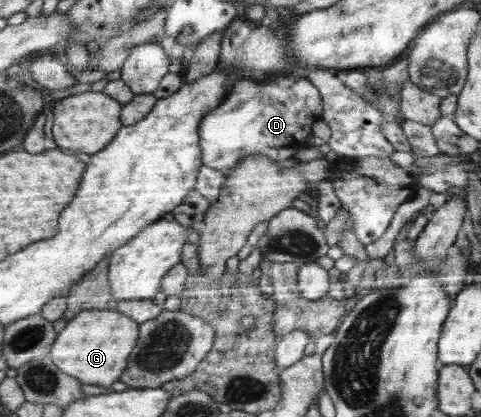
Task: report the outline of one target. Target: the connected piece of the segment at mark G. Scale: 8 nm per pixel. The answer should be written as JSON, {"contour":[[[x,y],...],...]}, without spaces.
{"contour":[[[91,309],[81,312],[67,323],[57,334],[57,340],[50,348],[50,359],[64,374],[71,374],[83,385],[96,385],[110,389],[121,380],[127,368],[128,358],[136,345],[140,323],[129,315],[113,309]]]}

